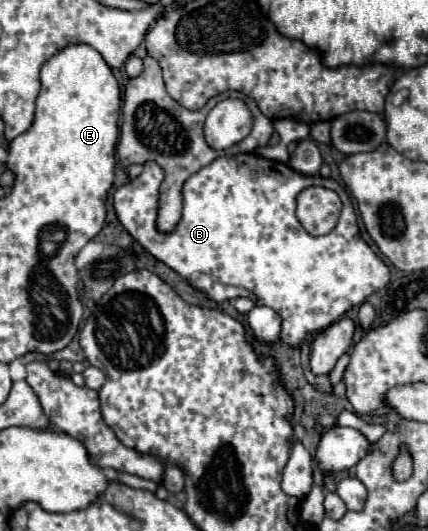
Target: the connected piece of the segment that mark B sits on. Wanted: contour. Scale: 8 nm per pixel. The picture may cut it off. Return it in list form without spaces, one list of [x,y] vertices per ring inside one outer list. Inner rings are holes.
[[[237,154],[213,160],[209,166],[195,172],[183,186],[183,216],[173,232],[163,234],[157,228],[159,184],[163,170],[157,162],[147,162],[141,176],[123,184],[113,194],[113,208],[121,226],[157,260],[175,270],[193,288],[201,290],[210,300],[225,302],[231,298],[248,297],[259,306],[269,306],[283,318],[281,340],[291,348],[301,348],[305,338],[337,322],[349,308],[359,306],[373,292],[389,284],[387,264],[361,238],[357,216],[347,192],[333,180],[323,176],[305,176],[283,162],[267,160],[257,154]],[[325,186],[339,194],[343,212],[337,226],[325,236],[305,232],[295,216],[295,198],[303,188]]]

